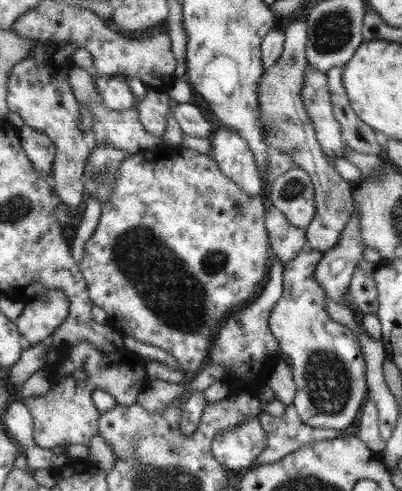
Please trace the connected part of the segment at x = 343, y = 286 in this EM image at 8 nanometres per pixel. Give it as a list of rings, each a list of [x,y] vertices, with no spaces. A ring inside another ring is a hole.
[[[355,212],[345,230],[341,232],[341,240],[335,248],[323,253],[315,270],[315,279],[325,289],[327,296],[345,304],[345,294],[350,288],[350,281],[357,263],[364,258],[365,244],[359,232],[358,213]]]

